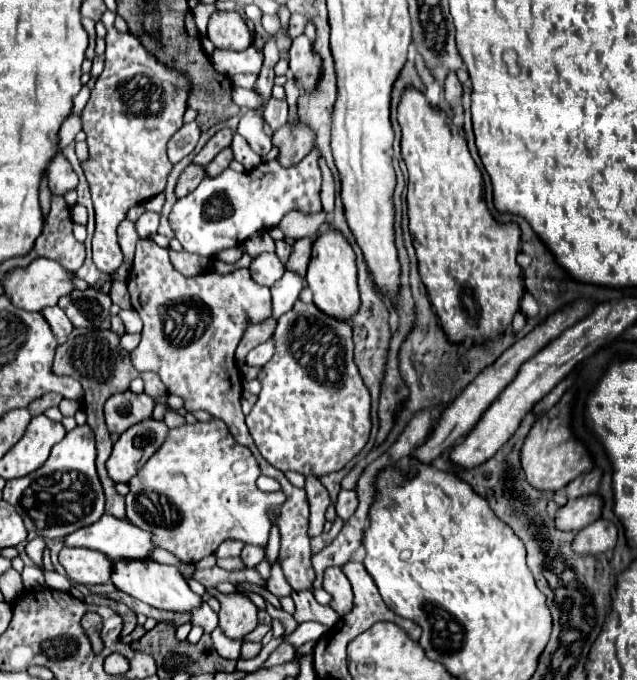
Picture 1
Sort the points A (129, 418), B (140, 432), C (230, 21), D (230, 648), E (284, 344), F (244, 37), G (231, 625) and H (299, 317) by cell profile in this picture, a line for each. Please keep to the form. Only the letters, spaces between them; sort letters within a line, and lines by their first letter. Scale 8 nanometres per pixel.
A
B
C F
D
E H
G

